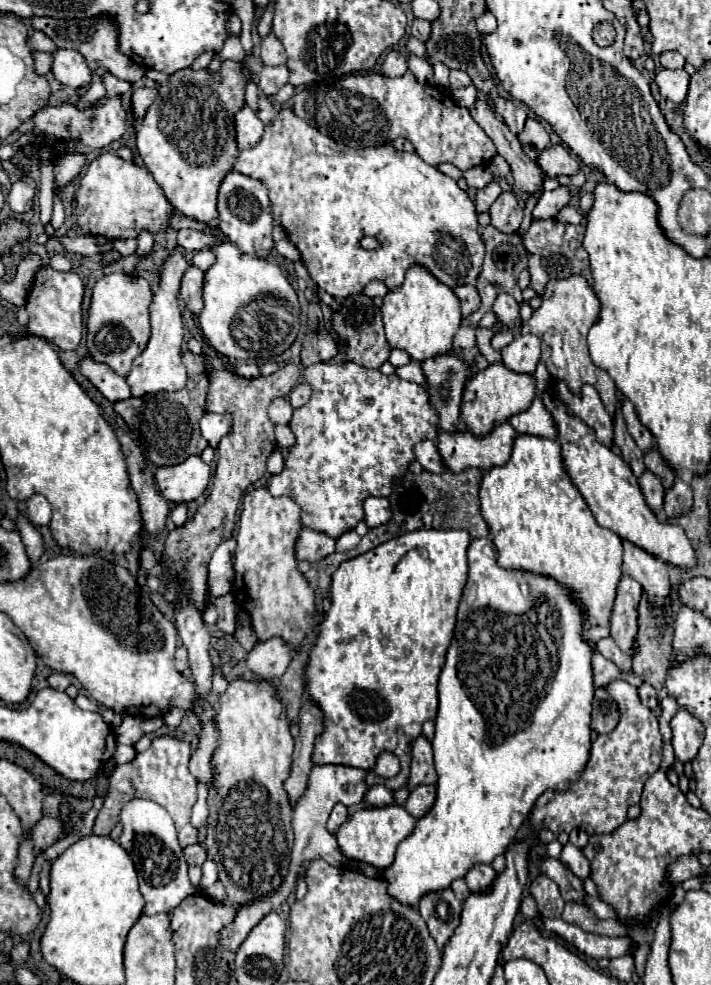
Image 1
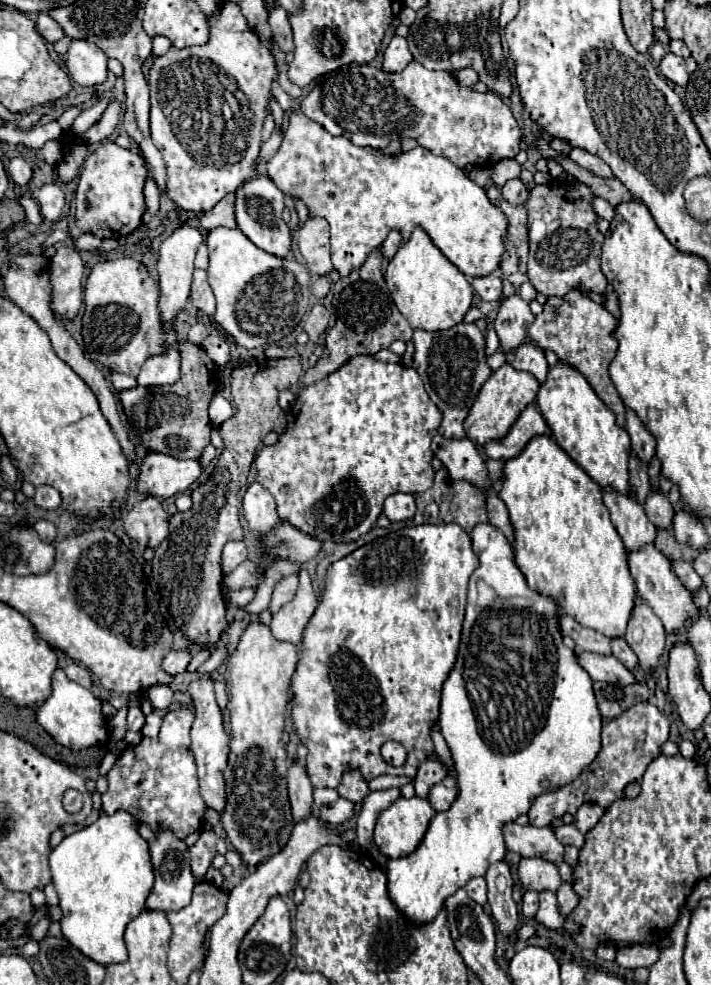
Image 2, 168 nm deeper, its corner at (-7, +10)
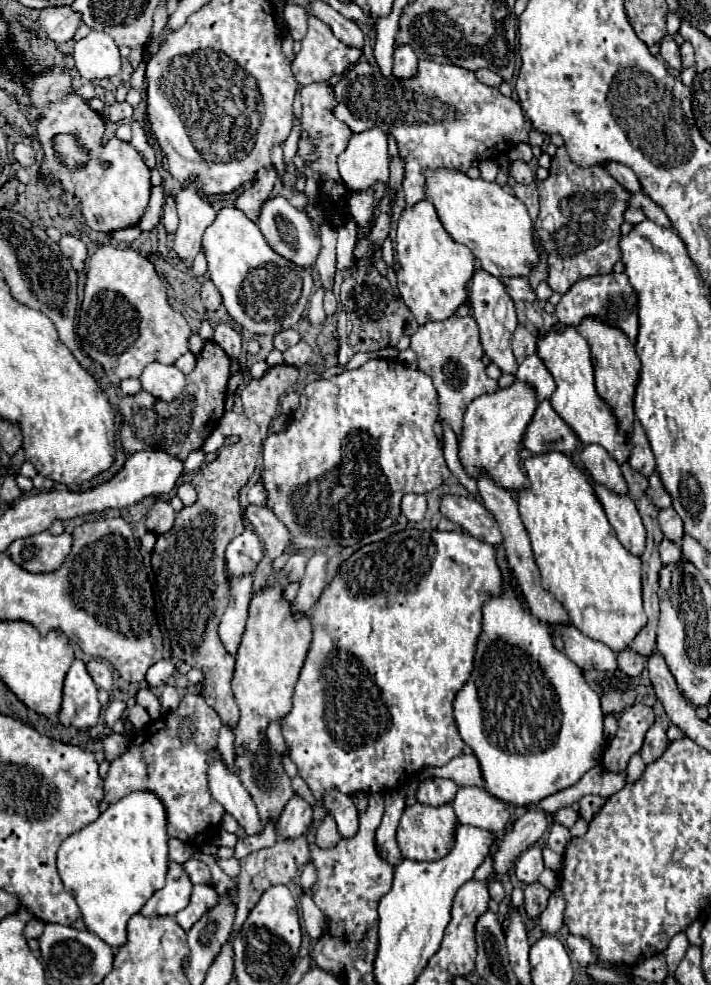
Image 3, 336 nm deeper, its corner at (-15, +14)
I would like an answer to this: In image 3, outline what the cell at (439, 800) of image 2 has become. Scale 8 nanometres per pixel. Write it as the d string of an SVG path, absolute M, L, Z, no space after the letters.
M459 786L451 806L457 814L457 820L463 824L487 828L493 832L505 832L513 824L507 806L497 798L491 798L487 790L479 786Z

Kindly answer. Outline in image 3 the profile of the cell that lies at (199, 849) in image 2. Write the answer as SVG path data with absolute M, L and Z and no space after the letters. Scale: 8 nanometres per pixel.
M187 860L183 866L193 884L211 884L211 872L209 872L207 864L203 864L199 860Z

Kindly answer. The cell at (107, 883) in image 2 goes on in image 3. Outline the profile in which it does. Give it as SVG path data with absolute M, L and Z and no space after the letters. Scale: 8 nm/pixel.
M131 792L59 846L57 870L77 900L85 928L113 950L127 944L127 920L165 886L167 840L165 810L159 798L151 792Z

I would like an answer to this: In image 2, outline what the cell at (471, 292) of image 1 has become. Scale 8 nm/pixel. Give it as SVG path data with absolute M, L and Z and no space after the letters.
M497 274L491 276L481 276L481 278L471 278L469 280L473 290L483 298L483 300L499 300L503 294L503 280Z

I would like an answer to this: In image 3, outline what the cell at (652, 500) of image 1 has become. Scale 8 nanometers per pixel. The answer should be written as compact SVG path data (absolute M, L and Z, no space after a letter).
M673 508L659 510L659 526L661 526L665 538L669 538L671 542L675 542L679 546L679 542L683 538L683 522Z

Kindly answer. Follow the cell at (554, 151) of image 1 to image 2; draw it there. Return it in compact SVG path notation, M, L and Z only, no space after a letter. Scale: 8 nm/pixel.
M573 148L571 156L573 156L573 162L577 162L581 168L593 172L599 178L611 178L613 176L611 168L599 156L593 156L593 154L589 154L585 150L579 150L579 148Z

